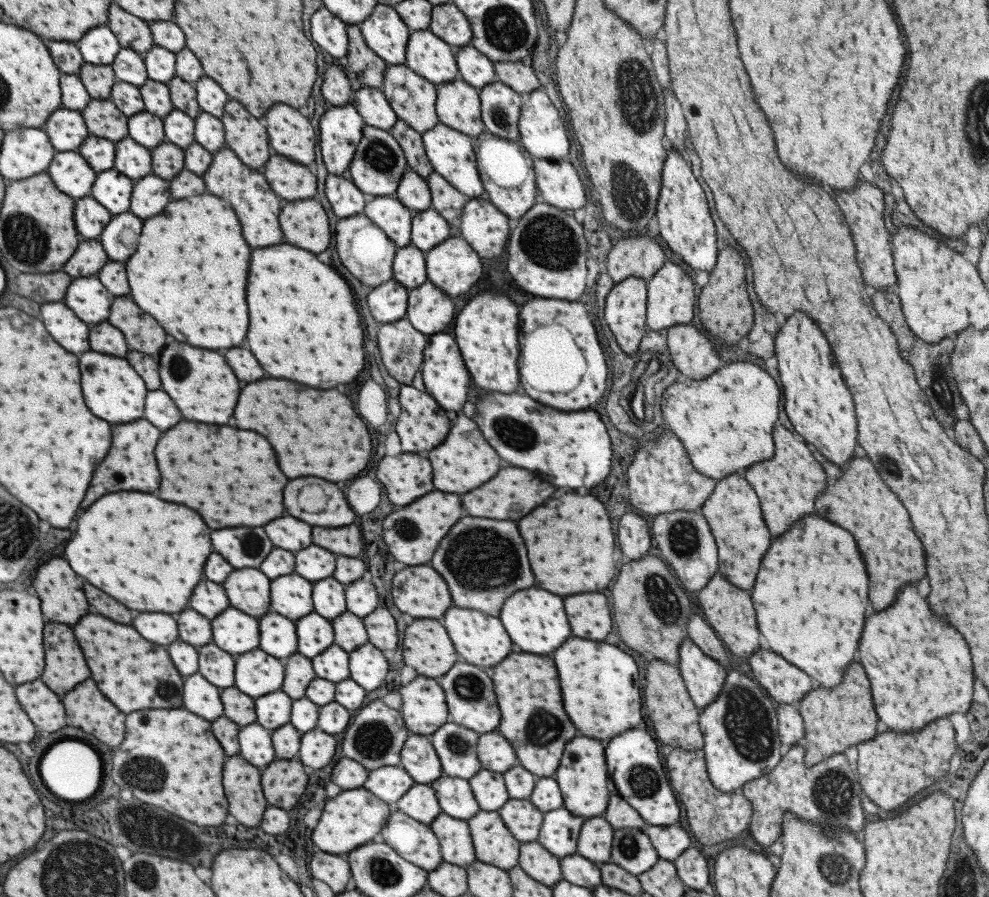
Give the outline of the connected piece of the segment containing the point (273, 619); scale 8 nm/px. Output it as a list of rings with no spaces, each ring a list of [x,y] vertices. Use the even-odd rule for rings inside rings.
[[[265,614],[259,618],[259,642],[262,652],[284,661],[297,653],[294,621],[279,614]]]

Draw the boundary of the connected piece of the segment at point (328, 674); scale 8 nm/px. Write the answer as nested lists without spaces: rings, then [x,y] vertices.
[[[331,644],[324,652],[314,656],[310,662],[317,678],[333,683],[349,678],[348,654],[335,644]]]

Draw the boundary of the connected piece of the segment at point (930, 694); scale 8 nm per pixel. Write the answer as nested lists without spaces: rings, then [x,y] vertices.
[[[905,584],[897,592],[889,608],[873,612],[871,616],[865,618],[857,654],[871,684],[875,712],[889,730],[899,733],[917,731],[929,720],[947,716],[951,712],[965,712],[971,704],[973,672],[971,672],[967,644],[957,634],[955,628],[951,628],[941,616],[935,616],[929,610],[927,602],[917,594],[913,584]]]

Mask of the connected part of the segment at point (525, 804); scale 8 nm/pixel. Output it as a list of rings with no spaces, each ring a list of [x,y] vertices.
[[[509,799],[498,810],[505,828],[520,843],[537,840],[541,811],[537,810],[527,799]]]

